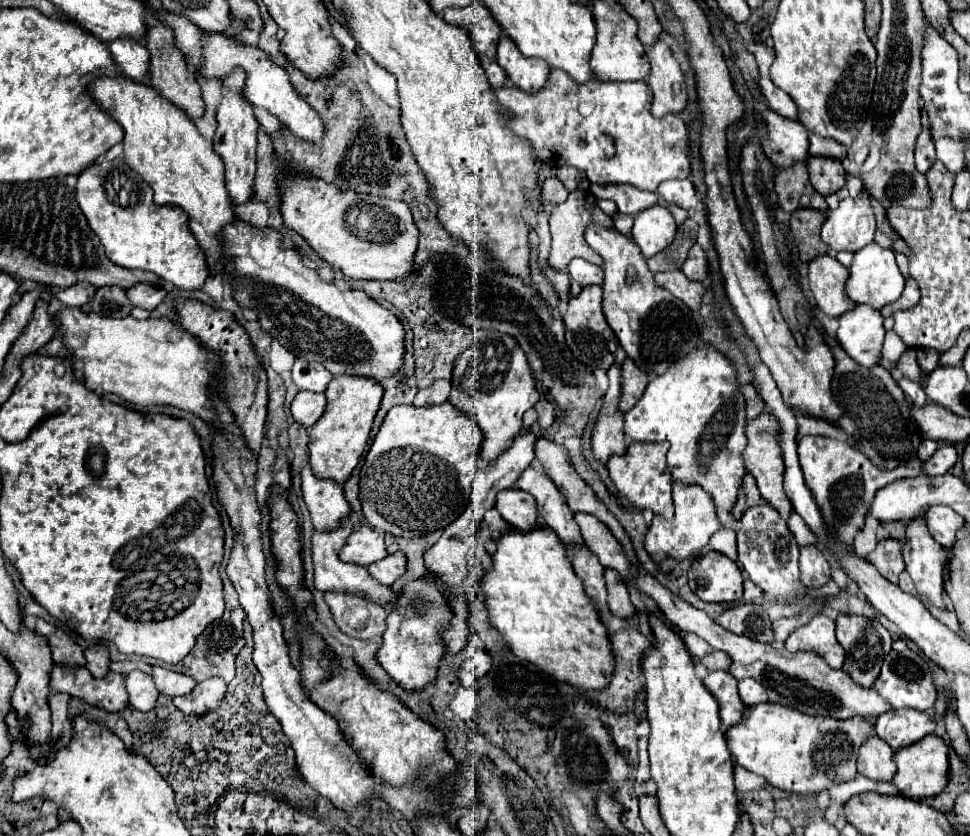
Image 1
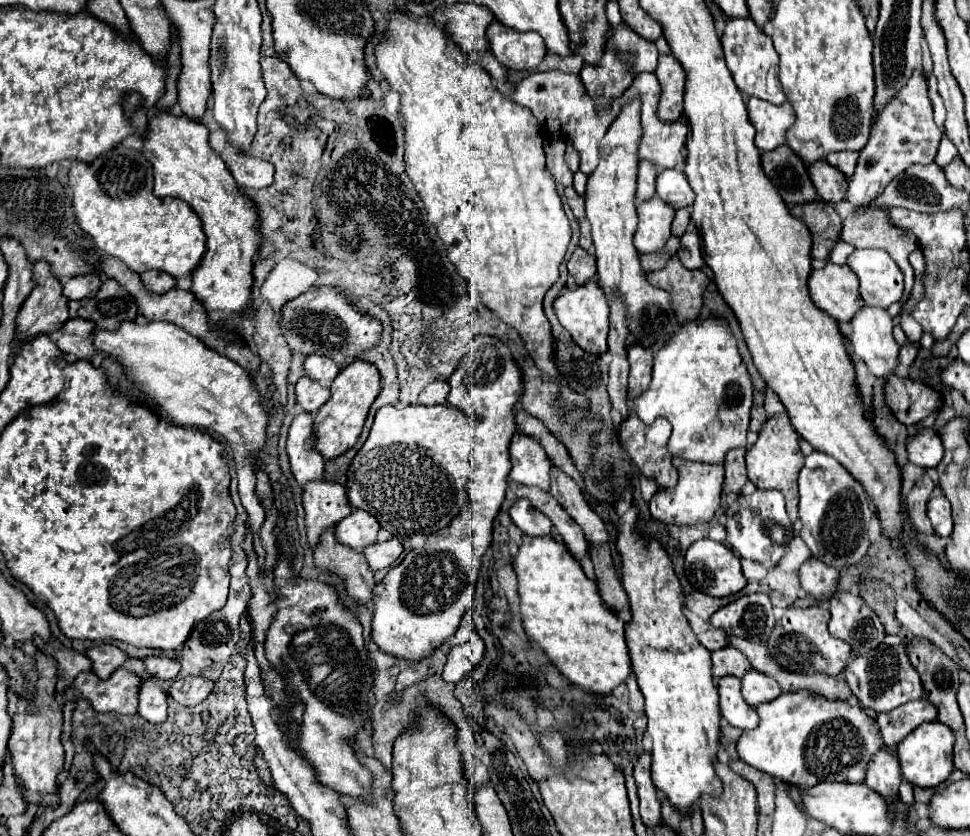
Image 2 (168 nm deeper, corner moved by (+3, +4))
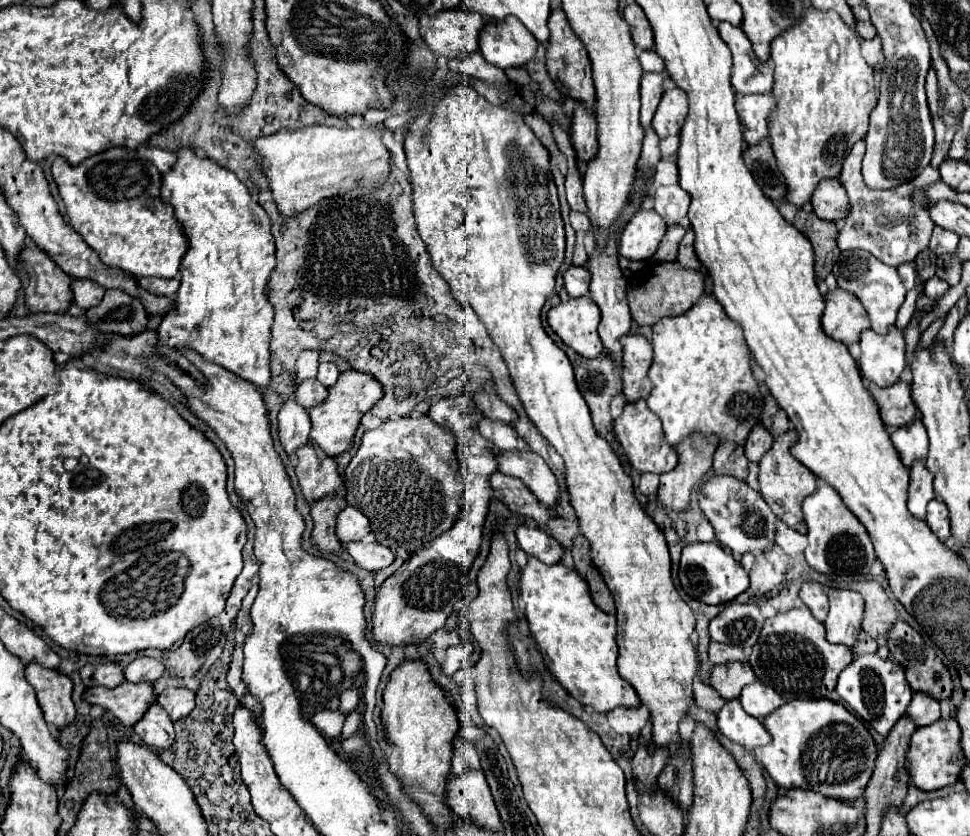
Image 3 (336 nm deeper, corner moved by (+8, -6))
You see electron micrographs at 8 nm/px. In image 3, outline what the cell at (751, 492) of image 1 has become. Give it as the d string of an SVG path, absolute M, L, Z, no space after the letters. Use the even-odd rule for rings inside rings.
M722 440L714 452L714 472L716 474L734 474L740 480L748 476L748 460L744 456L742 444L732 444Z

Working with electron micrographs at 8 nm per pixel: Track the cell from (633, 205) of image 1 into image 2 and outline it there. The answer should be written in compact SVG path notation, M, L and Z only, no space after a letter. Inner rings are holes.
M643 162L639 164L639 174L637 174L637 202L645 202L655 196L655 178L657 178L657 168Z

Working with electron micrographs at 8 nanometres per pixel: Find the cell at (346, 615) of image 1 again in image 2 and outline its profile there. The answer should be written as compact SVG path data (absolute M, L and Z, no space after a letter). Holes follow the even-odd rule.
M329 528L321 536L319 546L313 550L313 558L317 568L341 578L341 582L345 584L347 596L355 604L371 606L373 588L375 588L373 572L369 570L365 556L361 552L351 550L335 540L333 528Z

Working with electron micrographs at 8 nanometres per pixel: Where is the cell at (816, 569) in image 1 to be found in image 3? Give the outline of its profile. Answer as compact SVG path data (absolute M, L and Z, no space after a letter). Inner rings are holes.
M804 582L800 588L800 600L810 608L818 622L826 620L828 614L828 596L822 584L818 582Z

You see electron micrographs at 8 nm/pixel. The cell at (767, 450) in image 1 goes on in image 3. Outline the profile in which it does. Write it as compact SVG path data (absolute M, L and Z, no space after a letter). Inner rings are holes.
M788 430L784 434L780 434L772 448L764 454L764 458L760 460L760 494L762 498L768 502L768 506L774 510L774 514L786 522L790 528L798 530L800 534L806 534L806 524L804 524L804 514L802 514L802 502L804 496L810 496L816 490L816 476L814 472L810 472L804 464L800 464L792 454L790 454L790 446L798 440L796 430Z

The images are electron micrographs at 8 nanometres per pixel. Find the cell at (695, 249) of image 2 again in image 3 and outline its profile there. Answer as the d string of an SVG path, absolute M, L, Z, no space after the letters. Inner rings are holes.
M688 230L686 236L682 238L680 242L680 250L678 250L678 262L684 266L684 268L690 268L690 270L698 270L700 268L700 260L694 252L694 232Z

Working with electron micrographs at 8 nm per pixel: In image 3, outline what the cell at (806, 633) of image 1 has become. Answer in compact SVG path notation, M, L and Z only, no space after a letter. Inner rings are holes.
M804 604L784 612L784 614L776 614L774 618L768 618L764 622L760 640L752 646L752 654L750 654L750 666L756 674L756 678L774 688L784 700L794 700L794 698L824 698L828 696L834 688L836 688L836 676L840 676L840 672L846 668L846 664L852 660L852 650L844 648L844 644L830 644L826 640L826 628L824 624L820 624L812 612L808 612L808 608Z

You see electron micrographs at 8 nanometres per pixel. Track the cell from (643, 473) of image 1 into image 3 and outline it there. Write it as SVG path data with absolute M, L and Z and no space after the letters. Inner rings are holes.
M636 400L636 404L626 404L622 414L612 422L614 434L622 444L632 468L638 472L670 472L678 464L678 452L664 440L660 418L646 406L646 400Z

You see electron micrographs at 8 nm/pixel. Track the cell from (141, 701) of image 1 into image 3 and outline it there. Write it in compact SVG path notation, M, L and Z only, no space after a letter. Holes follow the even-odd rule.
M152 704L148 708L144 718L140 722L136 722L134 732L142 738L144 744L160 748L160 750L168 750L172 746L172 742L174 742L172 720L164 712L164 708L160 708L158 704Z

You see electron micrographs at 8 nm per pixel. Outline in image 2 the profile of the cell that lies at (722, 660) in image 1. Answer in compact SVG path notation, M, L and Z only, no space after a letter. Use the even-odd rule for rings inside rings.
M725 646L721 650L711 652L711 660L713 660L713 676L715 678L721 678L725 674L741 678L751 668L747 658L731 646Z

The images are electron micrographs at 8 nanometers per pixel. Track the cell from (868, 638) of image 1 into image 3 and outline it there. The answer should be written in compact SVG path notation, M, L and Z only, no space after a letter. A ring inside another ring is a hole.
M828 590L830 598L830 612L824 622L826 638L832 644L854 646L860 634L860 620L864 614L864 600L858 592L852 590Z

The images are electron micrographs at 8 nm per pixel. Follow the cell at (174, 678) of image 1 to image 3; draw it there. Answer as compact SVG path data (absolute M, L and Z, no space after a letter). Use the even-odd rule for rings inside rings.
M138 656L124 668L124 676L128 682L156 682L164 672L164 664L160 660Z

